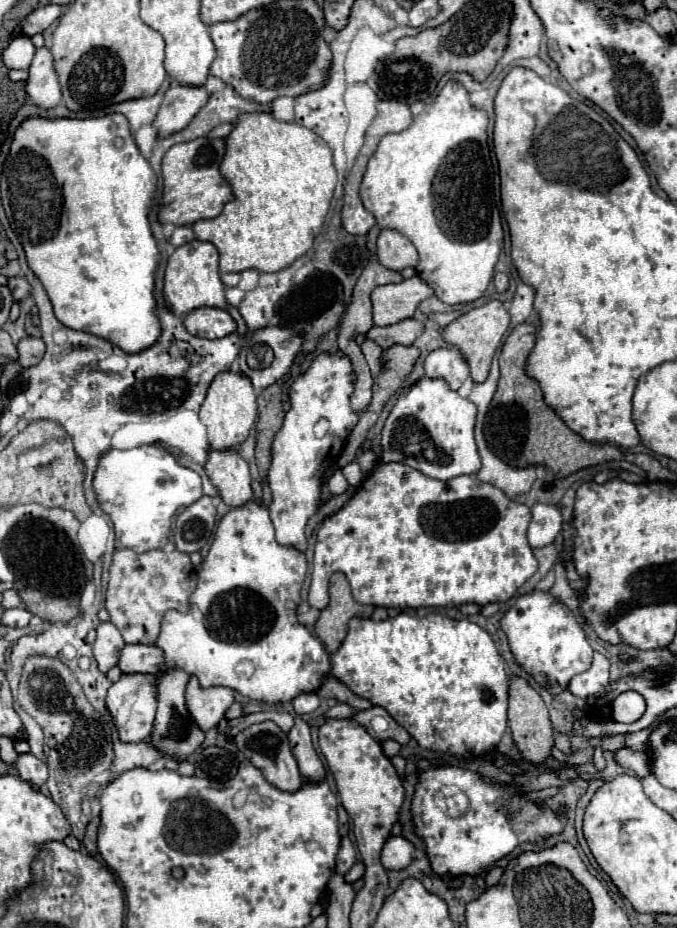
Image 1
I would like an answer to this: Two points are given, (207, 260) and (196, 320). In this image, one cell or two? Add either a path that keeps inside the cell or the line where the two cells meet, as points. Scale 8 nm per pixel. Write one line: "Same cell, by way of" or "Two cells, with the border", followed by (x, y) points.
Two cells, with the border (184, 316), (201, 307), (220, 307), (230, 311), (230, 314), (234, 316), (234, 320), (238, 323), (238, 332)

